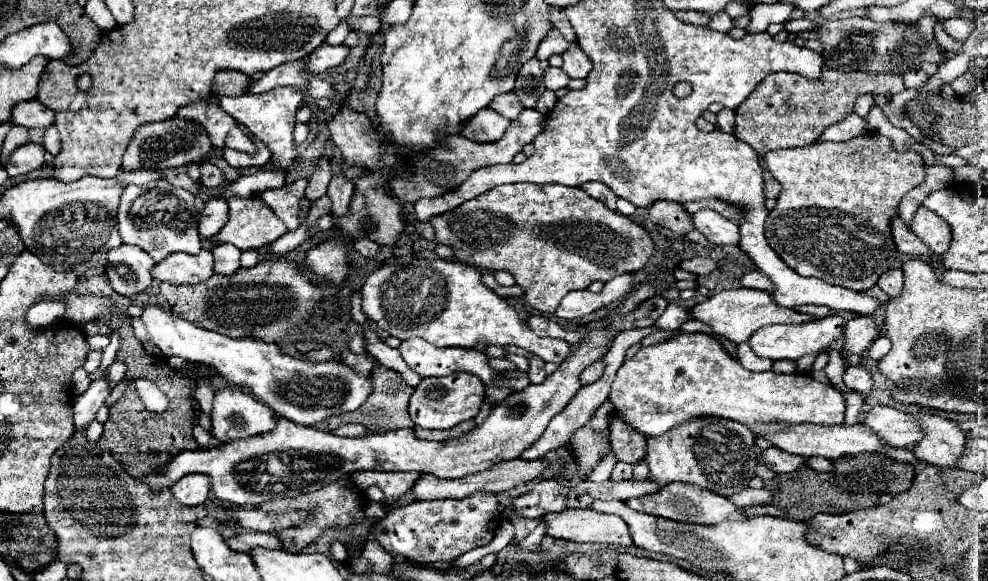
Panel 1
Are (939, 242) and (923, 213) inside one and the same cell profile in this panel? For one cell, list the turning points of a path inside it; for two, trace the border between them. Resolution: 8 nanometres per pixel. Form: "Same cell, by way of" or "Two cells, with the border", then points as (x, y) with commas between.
Same cell, by way of (930, 225)

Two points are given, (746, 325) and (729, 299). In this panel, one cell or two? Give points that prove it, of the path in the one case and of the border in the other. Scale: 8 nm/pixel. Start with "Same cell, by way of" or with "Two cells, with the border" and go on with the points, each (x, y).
Same cell, by way of (736, 314)

